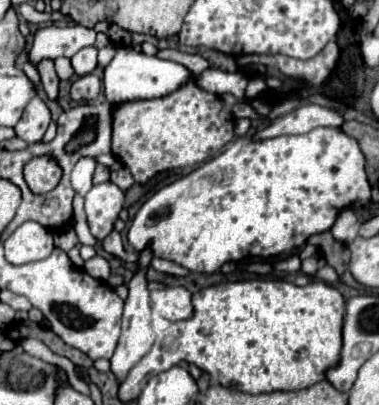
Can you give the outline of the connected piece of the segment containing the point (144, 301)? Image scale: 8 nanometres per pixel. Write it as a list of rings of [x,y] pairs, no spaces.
[[[150,245],[138,253],[138,271],[128,283],[128,299],[124,301],[124,315],[122,315],[122,335],[118,339],[116,351],[110,359],[110,371],[116,375],[118,381],[122,381],[128,371],[150,351],[154,343],[154,333],[152,333],[152,323],[150,323],[150,291],[148,291],[148,281],[146,281],[146,269],[150,267],[152,261],[152,249]]]

